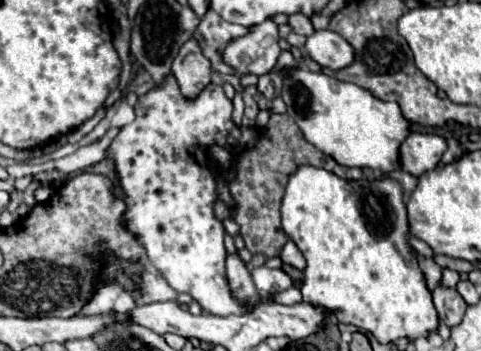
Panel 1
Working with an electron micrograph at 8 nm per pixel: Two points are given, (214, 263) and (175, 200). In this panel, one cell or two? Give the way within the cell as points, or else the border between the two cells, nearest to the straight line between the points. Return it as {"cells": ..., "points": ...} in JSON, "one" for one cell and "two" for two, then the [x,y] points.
{"cells":"one","points":[[194,238],[195,222]]}

